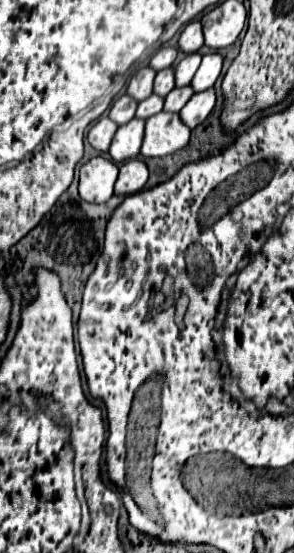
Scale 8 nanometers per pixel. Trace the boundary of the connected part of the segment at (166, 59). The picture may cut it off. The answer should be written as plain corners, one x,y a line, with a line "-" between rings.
164,46
164,48
160,48
160,50
154,54
154,58
150,60
150,66
152,66
156,72
160,72
160,70
164,70
164,68
170,68
170,66
174,64
174,60
176,60
176,54
178,54
176,48

